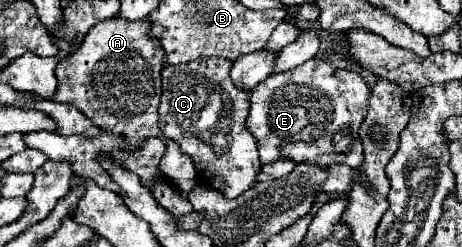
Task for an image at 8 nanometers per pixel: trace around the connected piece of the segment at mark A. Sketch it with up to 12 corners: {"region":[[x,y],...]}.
{"region":[[98,21],[56,67],[52,101],[136,149],[188,193],[194,163],[158,127],[164,49],[152,21]]}

